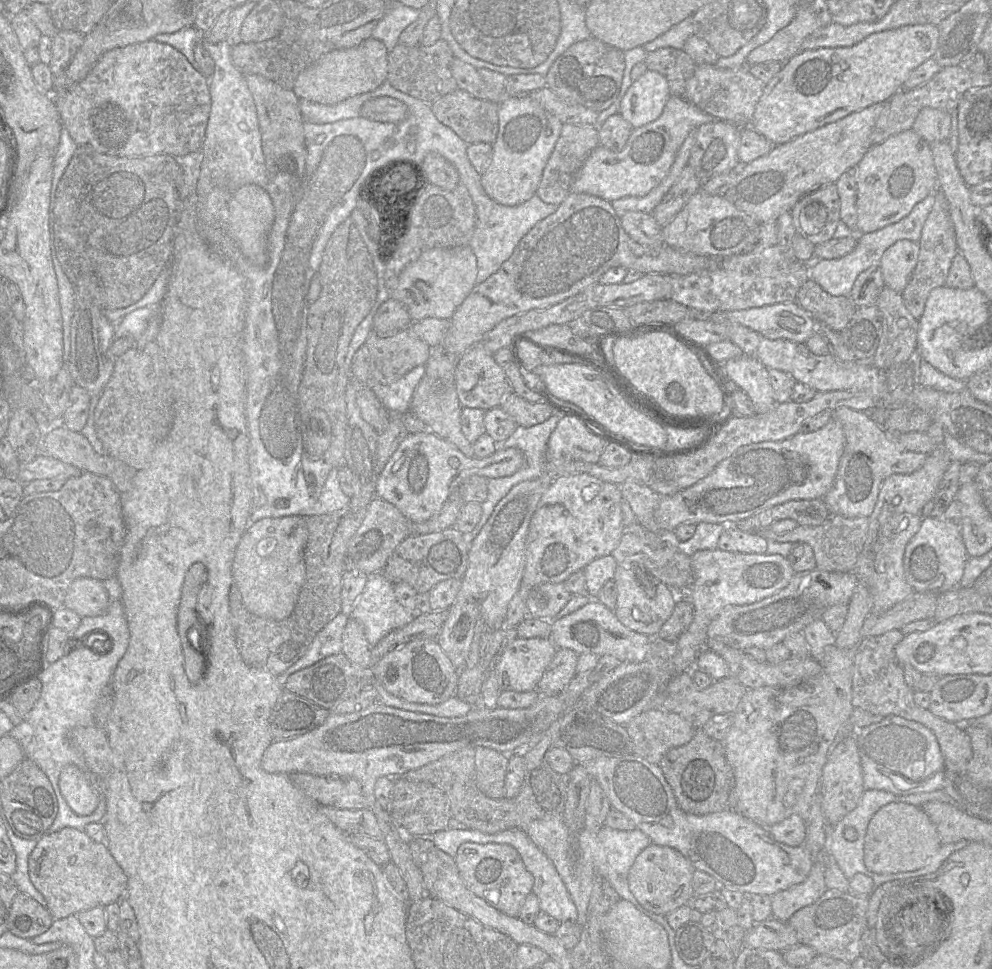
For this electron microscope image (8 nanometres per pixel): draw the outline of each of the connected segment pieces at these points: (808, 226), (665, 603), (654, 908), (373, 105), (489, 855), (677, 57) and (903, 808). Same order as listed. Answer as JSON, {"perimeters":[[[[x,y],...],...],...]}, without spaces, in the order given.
{"perimeters":[[[[831,183],[800,198],[790,211],[796,232],[813,245],[834,237],[840,221],[840,200]]],[[[617,565],[612,580],[617,588],[614,613],[618,620],[635,632],[656,637],[675,608],[678,601],[676,591],[661,582],[646,569],[625,569],[623,566]]],[[[651,844],[636,858],[628,873],[629,889],[637,901],[651,912],[666,916],[694,898],[692,880],[695,869],[677,850]]],[[[382,96],[363,104],[360,117],[383,123],[399,123],[408,116],[407,106],[394,98]]],[[[465,842],[458,848],[455,862],[467,888],[499,911],[518,917],[532,892],[533,875],[526,869],[518,851],[508,844]]],[[[669,47],[648,52],[644,63],[647,70],[659,72],[666,78],[671,96],[676,97],[683,97],[686,82],[697,66],[683,49]]],[[[889,803],[871,818],[864,841],[864,864],[876,874],[908,872],[924,867],[942,846],[936,827],[921,807]]]]}

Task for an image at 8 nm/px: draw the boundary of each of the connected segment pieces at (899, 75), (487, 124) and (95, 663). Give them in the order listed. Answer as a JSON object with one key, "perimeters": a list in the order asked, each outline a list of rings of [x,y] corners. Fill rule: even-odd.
{"perimeters":[[[[919,24],[874,33],[850,47],[799,51],[787,62],[782,63],[781,70],[764,85],[750,126],[776,146],[873,104],[887,102],[902,89],[914,69],[933,58],[938,39],[938,26]]],[[[462,89],[431,104],[435,117],[468,145],[493,144],[499,130],[499,104],[480,100]]],[[[116,575],[105,579],[103,584],[109,596],[107,610],[99,616],[81,619],[80,625],[73,632],[72,640],[69,639],[69,643],[75,644],[69,646],[67,653],[60,659],[46,665],[45,670],[39,676],[42,684],[39,699],[29,713],[22,718],[21,723],[9,732],[9,735],[20,744],[25,758],[39,766],[53,787],[58,812],[46,834],[66,827],[84,830],[87,824],[102,821],[106,813],[105,789],[98,782],[99,777],[90,771],[82,755],[68,739],[68,733],[73,728],[95,725],[96,703],[104,694],[105,688],[109,686],[114,670],[127,651],[130,641],[130,632],[121,600],[122,589]],[[68,765],[75,765],[81,770],[98,797],[98,806],[90,815],[75,814],[60,792],[59,775]]]]}

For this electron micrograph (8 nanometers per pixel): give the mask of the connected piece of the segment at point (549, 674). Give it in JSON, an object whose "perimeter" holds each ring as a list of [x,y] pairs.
{"perimeter":[[[558,649],[536,690],[542,695],[560,694],[577,674],[578,657],[571,649]]]}

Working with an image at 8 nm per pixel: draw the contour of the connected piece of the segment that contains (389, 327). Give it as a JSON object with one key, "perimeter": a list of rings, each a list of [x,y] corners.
{"perimeter":[[[391,297],[378,309],[373,322],[373,330],[380,337],[392,337],[412,326],[407,308],[403,303]]]}

